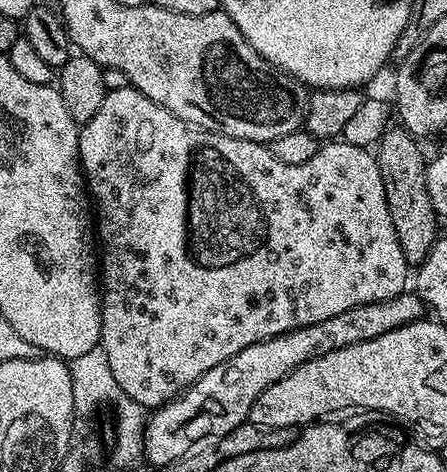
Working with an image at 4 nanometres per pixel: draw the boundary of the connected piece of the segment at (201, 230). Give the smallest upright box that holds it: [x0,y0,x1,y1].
[79,86,409,410]

